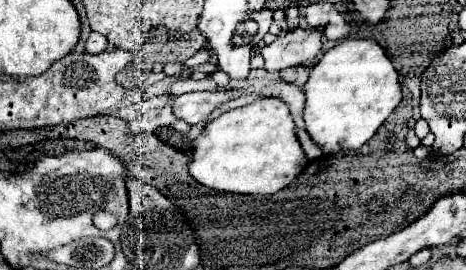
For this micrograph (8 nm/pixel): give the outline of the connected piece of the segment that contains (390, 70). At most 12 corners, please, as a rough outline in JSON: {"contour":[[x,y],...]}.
{"contour":[[347,39],[311,69],[307,133],[359,149],[403,99],[373,39]]}

